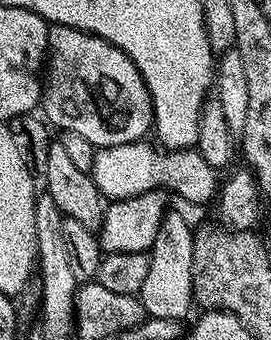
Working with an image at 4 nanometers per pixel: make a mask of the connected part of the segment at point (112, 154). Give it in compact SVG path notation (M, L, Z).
M140 140L96 149L93 168L89 173L104 199L125 200L129 196L141 196L141 192L163 187L172 195L180 194L187 202L207 202L211 197L211 201L216 197L221 186L220 179L215 179L216 167L209 165L198 149L167 150L164 153L158 145L150 146L149 143Z

